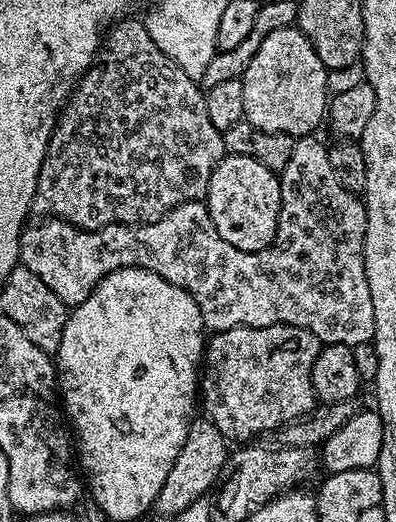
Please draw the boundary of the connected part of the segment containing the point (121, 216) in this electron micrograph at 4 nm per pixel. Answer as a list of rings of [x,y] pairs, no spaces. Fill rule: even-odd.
[[[115,21],[109,27],[104,38],[104,49],[99,53],[94,65],[81,75],[74,93],[70,95],[58,115],[58,122],[54,125],[54,131],[50,137],[50,148],[42,161],[36,192],[30,205],[31,215],[42,214],[38,216],[58,218],[62,222],[78,226],[81,230],[99,230],[115,224],[133,226],[144,222],[155,222],[180,204],[205,199],[208,184],[212,180],[212,172],[216,168],[216,164],[220,164],[220,160],[227,155],[223,131],[217,130],[212,124],[212,119],[208,117],[203,87],[195,79],[184,76],[182,69],[172,60],[168,60],[168,56],[164,56],[164,52],[160,52],[160,48],[156,48],[156,44],[148,36],[145,21],[126,21]]]

